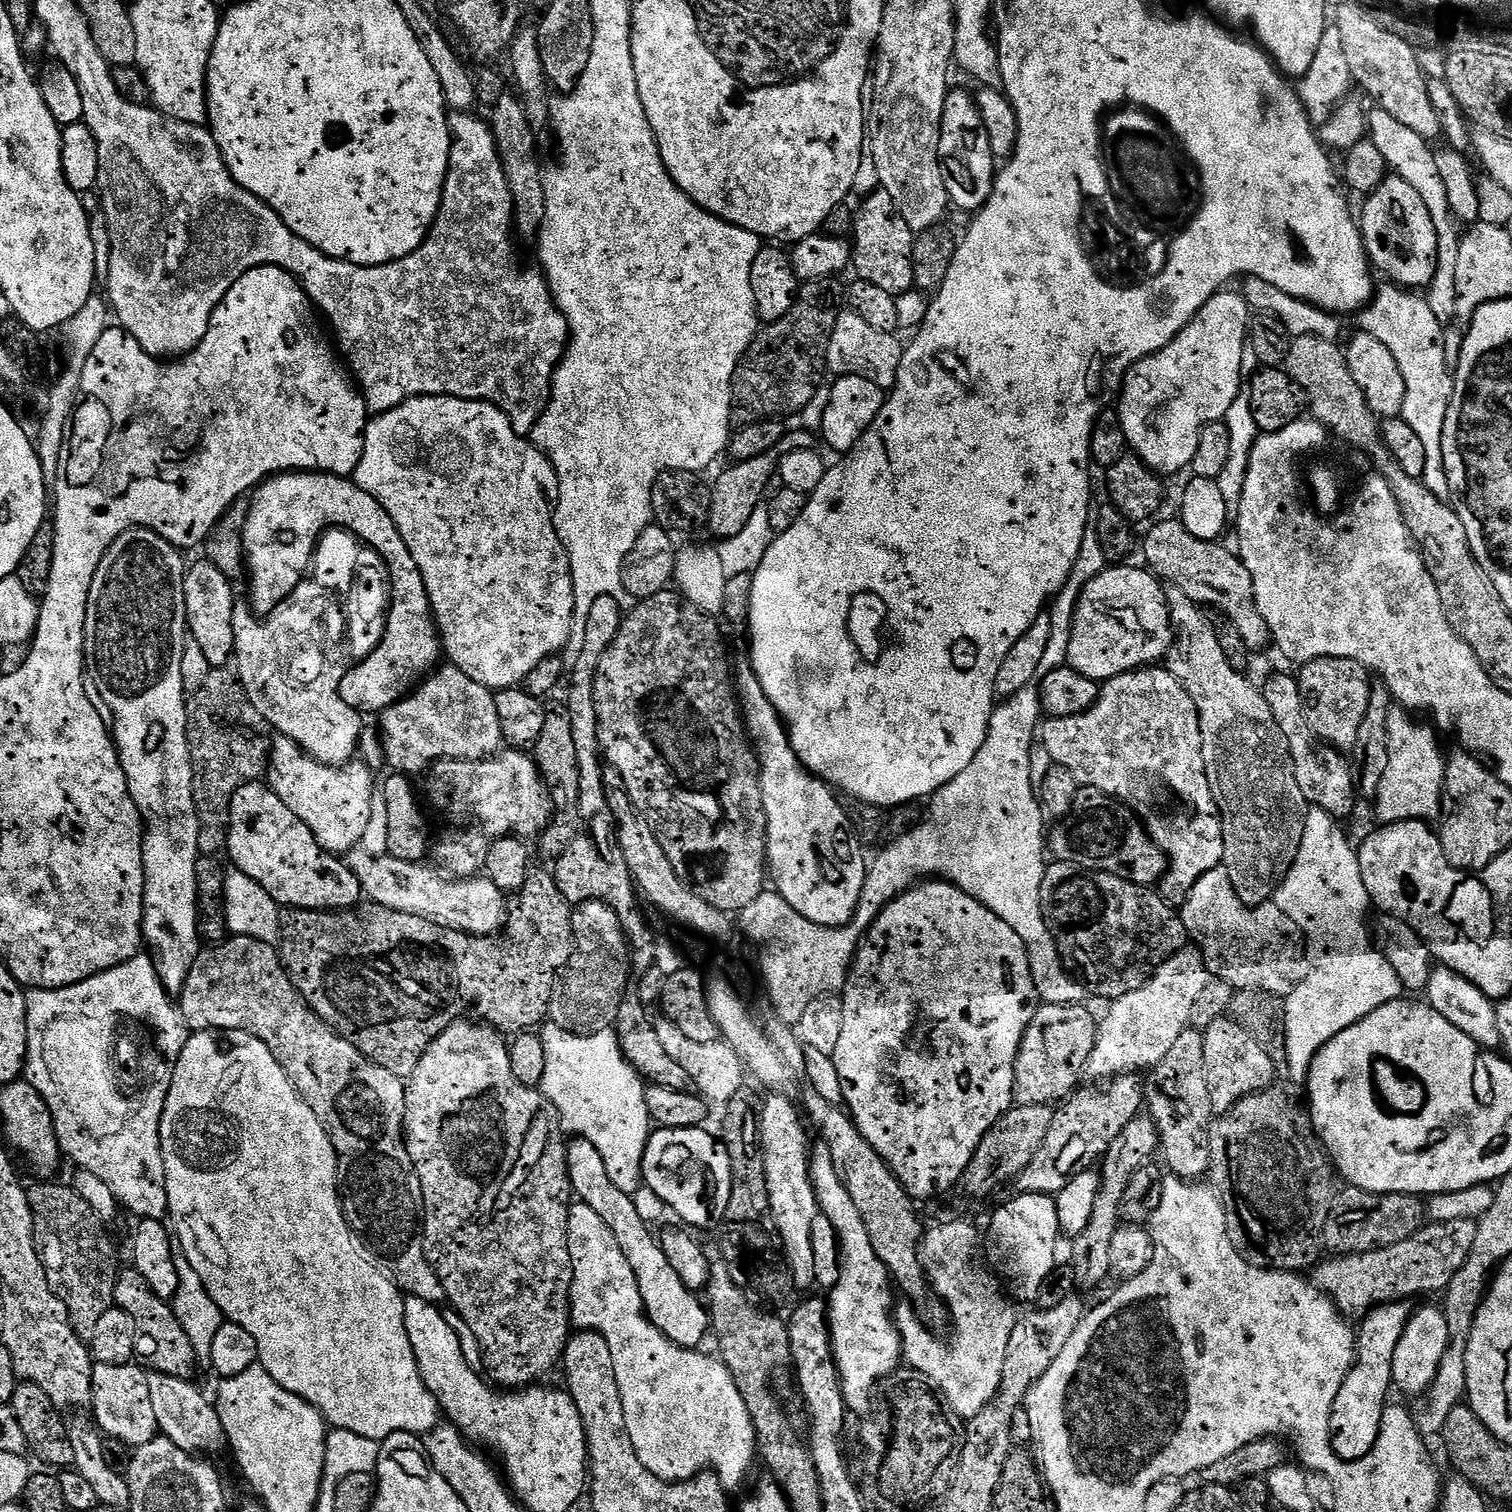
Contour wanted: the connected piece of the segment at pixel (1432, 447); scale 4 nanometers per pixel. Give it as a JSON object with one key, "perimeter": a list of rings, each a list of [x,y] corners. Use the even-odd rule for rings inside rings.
{"perimeter":[[[1384,282],[1381,288],[1379,285],[1375,289],[1368,307],[1359,313],[1358,319],[1360,319],[1359,331],[1368,332],[1374,338],[1378,338],[1378,342],[1382,342],[1382,346],[1386,346],[1386,350],[1390,350],[1390,354],[1394,354],[1394,360],[1398,362],[1398,366],[1402,370],[1402,378],[1406,382],[1406,398],[1402,404],[1400,416],[1414,430],[1414,434],[1418,434],[1425,446],[1425,470],[1422,473],[1422,481],[1429,488],[1430,494],[1447,501],[1450,497],[1450,486],[1444,469],[1442,430],[1446,426],[1446,410],[1450,410],[1452,401],[1454,372],[1450,367],[1450,360],[1448,364],[1448,352],[1444,349],[1445,325],[1440,323],[1434,310],[1430,310],[1427,299],[1423,295],[1413,294],[1391,282]]]}

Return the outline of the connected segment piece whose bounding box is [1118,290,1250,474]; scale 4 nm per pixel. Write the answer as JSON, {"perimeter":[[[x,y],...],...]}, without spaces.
{"perimeter":[[[1221,290],[1212,296],[1210,302],[1206,302],[1206,306],[1202,306],[1199,314],[1185,326],[1182,334],[1175,336],[1162,350],[1158,350],[1146,358],[1142,358],[1124,375],[1124,387],[1118,397],[1118,411],[1120,413],[1120,421],[1122,422],[1122,430],[1128,439],[1129,449],[1131,449],[1135,455],[1139,456],[1142,462],[1146,462],[1146,466],[1153,468],[1157,474],[1180,472],[1183,468],[1185,471],[1185,469],[1191,465],[1194,454],[1198,450],[1198,438],[1202,434],[1204,427],[1208,424],[1223,421],[1224,415],[1230,410],[1234,398],[1240,392],[1242,377],[1244,376],[1244,371],[1242,370],[1242,354],[1244,353],[1244,345],[1249,343],[1250,309],[1247,299],[1245,299],[1239,291],[1237,291],[1238,293],[1228,291],[1229,290]]]}

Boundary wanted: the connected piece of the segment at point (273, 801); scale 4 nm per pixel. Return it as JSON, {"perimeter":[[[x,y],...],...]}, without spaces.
{"perimeter":[[[267,783],[247,784],[237,790],[229,810],[229,838],[226,856],[233,860],[235,871],[246,874],[270,894],[277,906],[284,908],[308,908],[312,912],[355,908],[361,903],[362,889],[358,878],[339,855],[326,852],[314,838],[310,826],[274,794]]]}

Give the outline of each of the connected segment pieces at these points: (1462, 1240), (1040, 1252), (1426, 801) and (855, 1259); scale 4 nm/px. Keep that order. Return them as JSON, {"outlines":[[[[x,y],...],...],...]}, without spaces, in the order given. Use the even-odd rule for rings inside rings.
{"outlines":[[[[1476,1220],[1442,1221],[1425,1223],[1410,1238],[1398,1242],[1394,1246],[1386,1246],[1382,1250],[1363,1252],[1360,1256],[1336,1256],[1317,1263],[1314,1268],[1314,1283],[1324,1295],[1328,1296],[1336,1306],[1337,1312],[1345,1318],[1363,1318],[1369,1311],[1380,1304],[1392,1301],[1407,1301],[1412,1296],[1424,1296],[1427,1292],[1443,1293],[1450,1286],[1454,1274],[1462,1270],[1466,1258],[1470,1254],[1470,1246],[1474,1244]]],[[[1016,1194],[1013,1197],[1013,1200],[1006,1201],[993,1214],[992,1225],[989,1226],[988,1232],[986,1228],[986,1260],[991,1271],[1006,1285],[1013,1301],[1029,1300],[1029,1302],[1035,1302],[1040,1293],[1042,1282],[1046,1282],[1046,1278],[1058,1264],[1056,1239],[1061,1239],[1062,1233],[1058,1222],[1056,1202],[1053,1197],[1042,1194]]],[[[1394,706],[1390,710],[1390,764],[1386,766],[1382,786],[1378,786],[1374,797],[1376,816],[1381,825],[1397,824],[1403,820],[1433,822],[1441,819],[1440,807],[1446,804],[1446,756],[1440,753],[1440,744],[1435,736],[1437,733],[1416,720],[1419,719],[1406,708]]],[[[822,1142],[811,1149],[811,1177],[819,1211],[830,1218],[840,1243],[840,1277],[826,1296],[832,1352],[840,1371],[840,1389],[849,1413],[864,1412],[872,1404],[876,1383],[878,1388],[902,1364],[900,1332],[896,1328],[892,1304],[894,1281],[888,1275],[888,1267],[882,1258],[878,1258],[874,1242],[870,1242],[866,1222],[862,1222],[862,1214],[858,1214],[858,1206],[854,1206],[854,1198],[850,1198],[850,1190],[846,1190],[842,1178],[838,1178],[830,1150]]]]}

